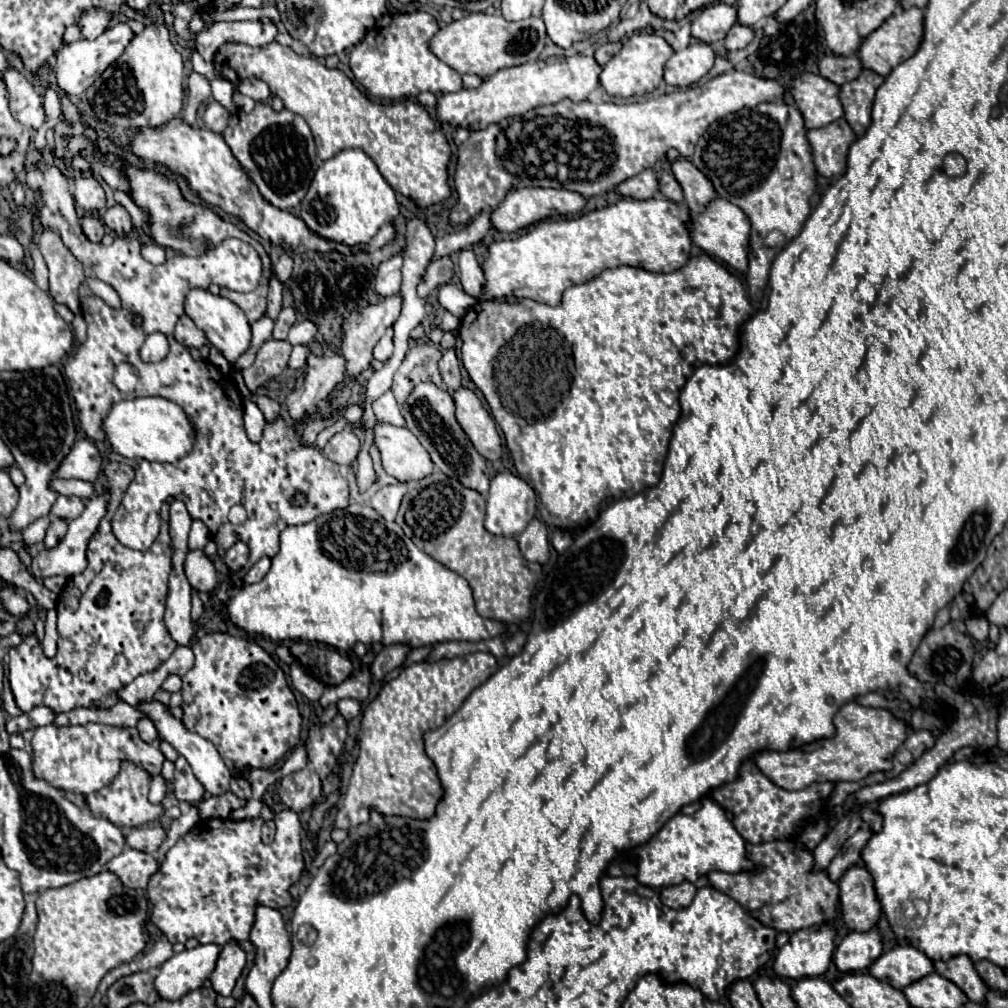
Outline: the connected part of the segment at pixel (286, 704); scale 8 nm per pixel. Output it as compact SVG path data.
M207 634L201 638L201 646L193 646L195 666L183 676L183 724L187 730L197 732L205 740L213 742L227 768L241 770L243 766L269 768L283 760L285 752L295 748L301 734L301 714L297 700L287 686L283 670L275 660L255 642L231 634Z

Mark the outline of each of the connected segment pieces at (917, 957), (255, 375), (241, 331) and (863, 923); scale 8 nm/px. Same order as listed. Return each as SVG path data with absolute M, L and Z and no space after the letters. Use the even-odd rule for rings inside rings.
M895 946L869 966L871 976L891 984L893 988L905 988L931 972L933 962L913 946Z
M267 340L261 346L261 350L257 352L257 358L255 358L253 366L241 372L243 380L245 380L245 386L249 388L249 392L255 392L269 378L279 376L281 372L277 372L277 368L285 368L287 366L289 352L291 352L291 344L289 342Z
M191 288L191 292L185 296L185 314L197 324L199 330L205 332L209 342L221 350L221 354L229 362L237 362L237 358L249 348L251 342L251 326L247 318L243 316L241 308L235 308L235 304L223 296L215 296L205 288Z
M853 864L841 876L839 884L839 900L843 920L851 930L863 932L877 924L881 914L881 904L875 896L873 878L865 866Z

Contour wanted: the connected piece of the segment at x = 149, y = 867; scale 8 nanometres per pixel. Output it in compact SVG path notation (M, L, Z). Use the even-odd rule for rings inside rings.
M125 848L119 856L115 856L107 864L107 870L117 874L119 880L127 888L147 890L149 878L157 872L157 860L151 854L145 854L133 848Z

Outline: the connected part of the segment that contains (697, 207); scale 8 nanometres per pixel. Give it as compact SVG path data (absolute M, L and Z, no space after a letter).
M685 158L671 162L671 174L683 188L683 198L693 214L703 212L707 202L715 196L713 184Z

